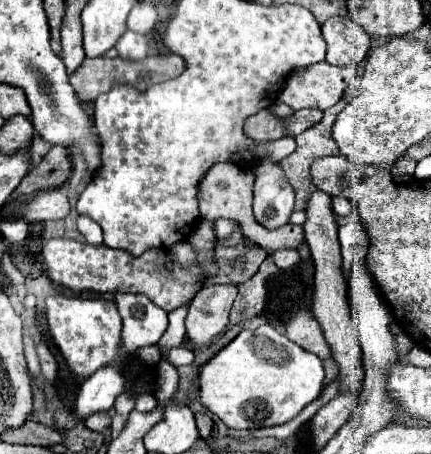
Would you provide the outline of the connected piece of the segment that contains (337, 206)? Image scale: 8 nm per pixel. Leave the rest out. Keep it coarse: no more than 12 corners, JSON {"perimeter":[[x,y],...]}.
{"perimeter":[[345,196],[331,198],[331,208],[337,216],[349,216],[353,202]]}

